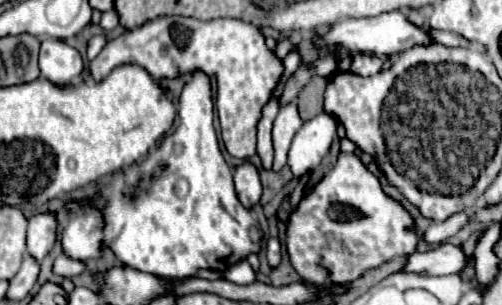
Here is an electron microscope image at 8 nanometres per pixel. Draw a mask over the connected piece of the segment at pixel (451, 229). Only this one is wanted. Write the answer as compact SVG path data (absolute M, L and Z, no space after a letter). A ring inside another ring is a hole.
M461 212L461 214L455 214L451 216L449 220L445 222L439 222L439 224L431 224L423 234L419 234L427 244L437 244L437 242L443 242L445 238L457 234L457 230L469 222L469 216L467 212Z

